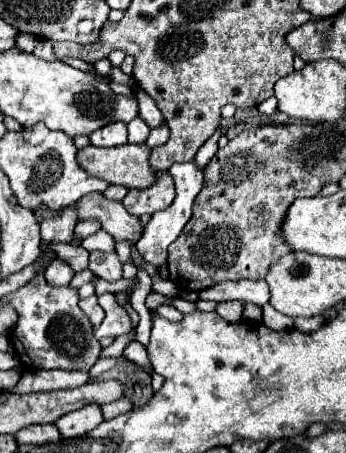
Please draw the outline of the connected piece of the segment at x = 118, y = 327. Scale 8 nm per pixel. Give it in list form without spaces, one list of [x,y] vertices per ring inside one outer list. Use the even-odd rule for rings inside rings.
[[[104,293],[98,297],[98,303],[100,307],[104,309],[106,317],[104,321],[100,323],[100,327],[94,331],[98,339],[102,337],[118,337],[118,335],[124,335],[124,333],[130,333],[134,327],[130,323],[130,317],[128,313],[116,303],[116,295],[114,293]]]

